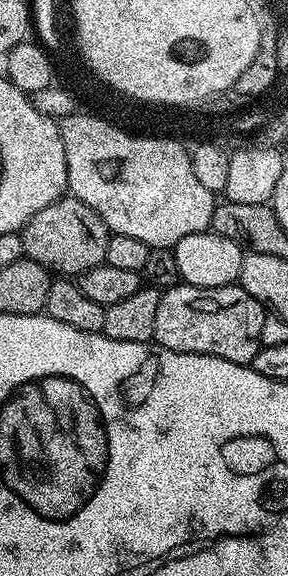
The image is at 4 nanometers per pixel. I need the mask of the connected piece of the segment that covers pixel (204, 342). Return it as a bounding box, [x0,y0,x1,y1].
[153,283,266,367]

